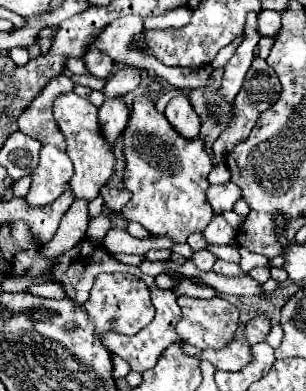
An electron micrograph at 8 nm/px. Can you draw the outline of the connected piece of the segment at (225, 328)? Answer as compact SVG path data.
M178 296L178 304L182 308L182 320L176 324L176 332L180 340L200 348L200 350L220 350L228 346L228 342L236 340L238 330L240 330L240 320L238 320L238 310L234 304L222 298L212 298L212 300L198 300L190 296Z

